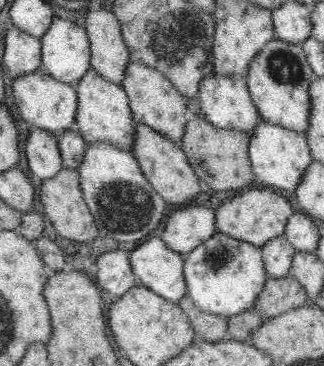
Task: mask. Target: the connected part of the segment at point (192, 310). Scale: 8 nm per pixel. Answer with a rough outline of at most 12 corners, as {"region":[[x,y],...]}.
{"region":[[187,294],[178,305],[198,339],[228,337],[229,317],[201,311]]}

